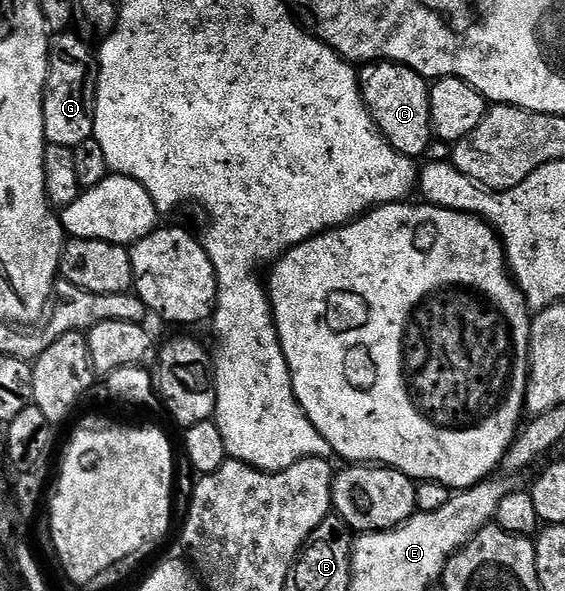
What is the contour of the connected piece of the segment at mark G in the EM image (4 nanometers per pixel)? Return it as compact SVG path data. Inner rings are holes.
M59 33L50 40L47 87L43 90L45 137L50 145L76 147L95 134L95 86L99 84L97 55L83 39Z

